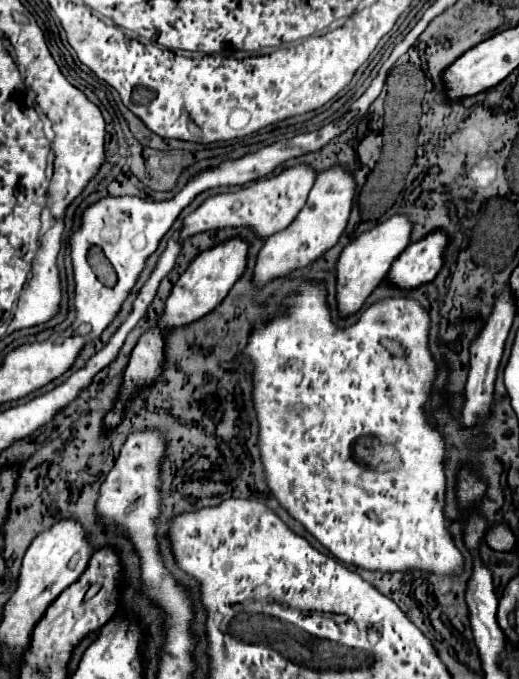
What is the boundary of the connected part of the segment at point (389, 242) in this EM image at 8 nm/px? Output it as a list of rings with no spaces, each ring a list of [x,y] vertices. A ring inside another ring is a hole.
[[[392,214],[388,220],[378,222],[370,230],[358,234],[348,242],[348,246],[342,250],[336,270],[338,270],[338,310],[342,316],[348,316],[356,312],[364,300],[370,296],[370,292],[380,284],[380,280],[388,274],[392,262],[404,252],[404,248],[410,244],[412,234],[412,222],[406,214]]]

